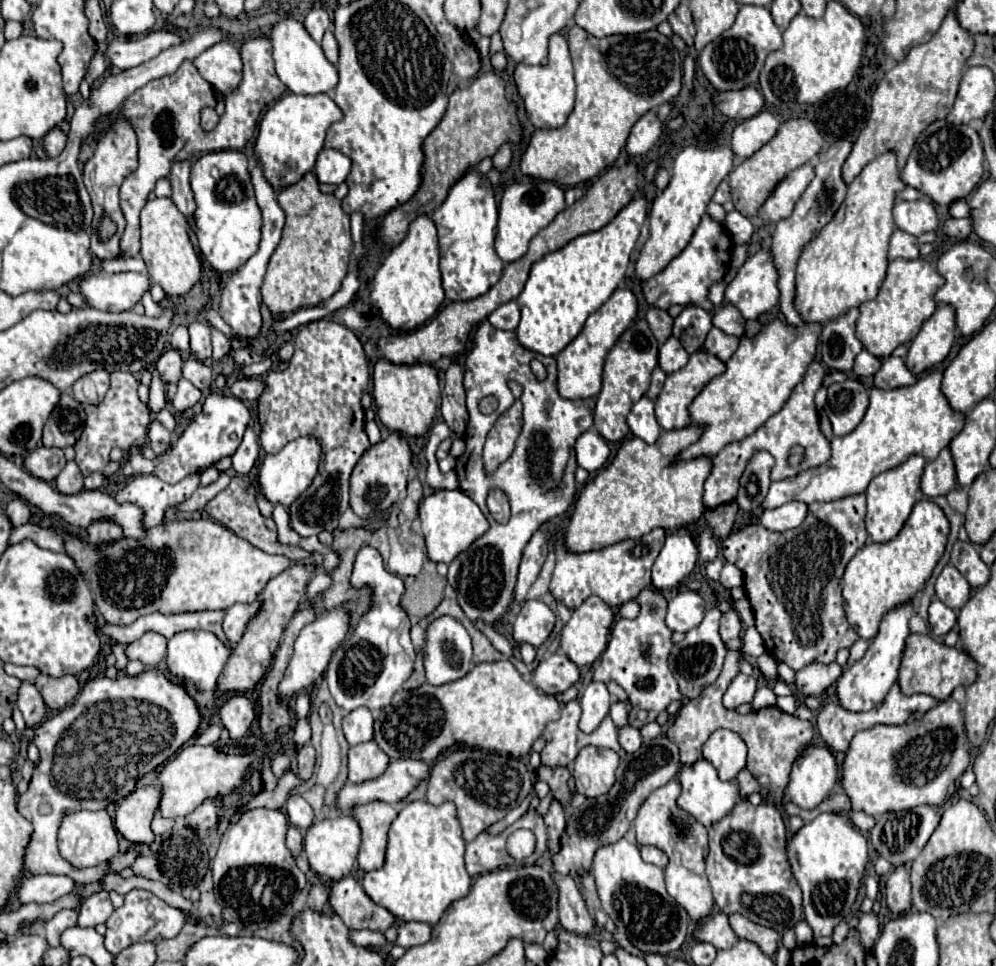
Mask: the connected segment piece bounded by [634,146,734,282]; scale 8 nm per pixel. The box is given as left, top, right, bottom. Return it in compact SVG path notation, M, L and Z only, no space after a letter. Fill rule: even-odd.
M686 146L672 164L672 178L670 184L656 196L652 210L650 210L650 236L640 248L640 256L634 264L634 278L644 282L660 274L672 258L676 258L684 246L690 242L696 226L700 224L702 214L706 212L708 202L712 200L718 184L728 176L732 170L734 154L730 146L720 146L714 150L700 150L696 146Z

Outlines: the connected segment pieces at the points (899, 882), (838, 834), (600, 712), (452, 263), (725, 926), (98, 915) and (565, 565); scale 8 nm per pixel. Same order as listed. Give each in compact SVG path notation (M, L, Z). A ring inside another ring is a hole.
M898 866L886 882L886 906L892 916L906 914L912 908L910 872L906 866Z
M820 814L816 820L804 824L796 834L792 834L792 838L786 844L786 856L792 868L792 874L798 882L798 886L802 888L804 894L804 918L808 922L808 926L814 932L814 940L812 944L816 944L816 938L822 936L832 936L834 928L850 916L852 906L856 902L856 894L860 888L860 880L864 876L864 868L868 862L868 844L866 838L854 830L854 826L840 814Z
M590 682L580 698L580 706L582 706L580 730L584 734L590 734L600 726L600 722L610 712L610 694L606 690L606 684Z
M476 168L466 170L466 174L450 188L442 206L434 210L432 218L438 228L442 288L446 298L450 302L462 302L486 294L500 280L504 270L504 262L498 258L494 248L498 206L488 176L480 174Z
M722 912L712 914L704 922L700 922L698 928L694 930L694 938L702 940L702 942L710 942L720 950L728 950L738 942L738 938L728 922L728 916Z
M100 890L82 902L78 926L82 926L82 928L92 926L94 928L98 924L104 924L112 912L114 912L114 906L112 906L110 894L106 890Z
M654 528L652 532L636 540L622 540L618 544L594 552L570 554L564 548L564 536L562 536L560 548L556 552L556 568L552 574L550 592L558 602L568 606L570 610L578 608L590 596L600 596L612 608L620 608L628 600L636 598L644 588L652 586L650 570L664 546L664 538L666 538L666 530Z

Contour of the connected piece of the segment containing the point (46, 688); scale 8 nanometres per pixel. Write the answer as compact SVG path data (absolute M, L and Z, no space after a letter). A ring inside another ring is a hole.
M38 676L36 688L40 690L44 702L52 710L62 710L68 706L74 696L80 692L76 676L64 676L64 678L50 678L50 676Z

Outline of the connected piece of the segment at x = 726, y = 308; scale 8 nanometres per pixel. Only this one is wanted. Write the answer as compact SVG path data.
M722 304L714 316L712 316L712 324L720 330L724 330L726 334L734 334L734 336L740 336L744 334L744 316L740 314L740 310L736 310L736 306L732 304Z

